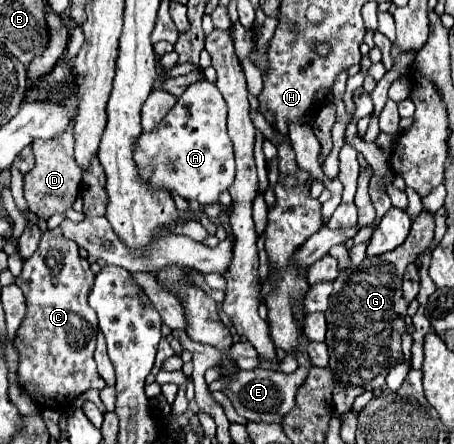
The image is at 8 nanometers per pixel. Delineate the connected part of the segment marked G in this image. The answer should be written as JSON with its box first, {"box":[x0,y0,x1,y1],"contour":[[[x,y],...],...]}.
{"box":[325,211,435,415],"contour":[[[421,211],[411,225],[405,243],[389,253],[365,257],[359,267],[347,267],[333,281],[329,309],[325,311],[329,333],[329,369],[333,373],[333,405],[339,415],[347,413],[353,399],[365,391],[379,393],[385,387],[385,377],[391,367],[403,361],[401,335],[405,333],[405,317],[409,303],[403,297],[403,277],[407,265],[417,259],[433,241],[435,215]]]}

